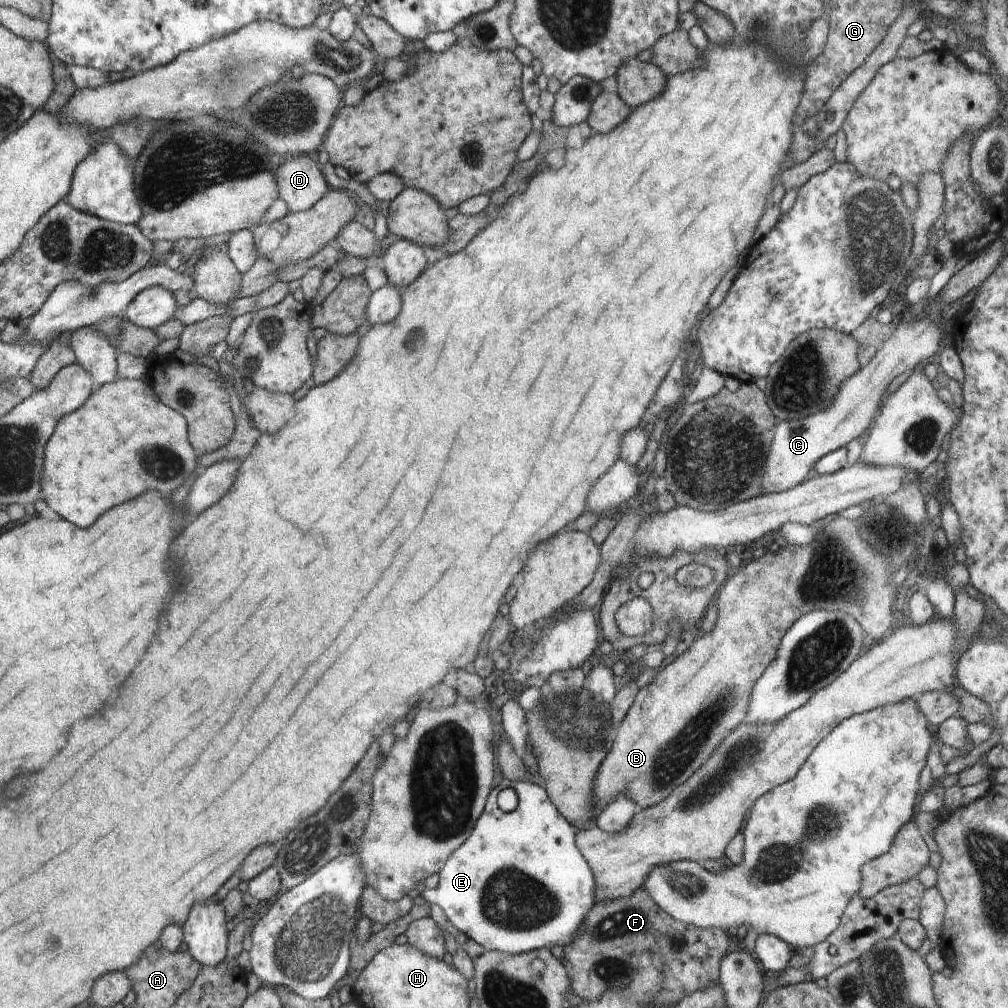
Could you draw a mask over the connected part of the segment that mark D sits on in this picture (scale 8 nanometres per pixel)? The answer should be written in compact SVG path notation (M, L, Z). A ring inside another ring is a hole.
M306 154L283 161L275 172L275 178L279 186L279 198L288 205L288 213L316 205L328 190L324 174Z

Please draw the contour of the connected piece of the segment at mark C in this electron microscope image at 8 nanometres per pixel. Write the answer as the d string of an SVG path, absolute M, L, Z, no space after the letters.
M927 315L921 317L923 320L908 326L900 320L893 336L876 349L870 363L840 385L829 407L803 419L779 423L765 463L763 494L787 491L803 483L813 473L812 468L819 458L845 447L850 440L859 440L858 437L866 432L878 416L881 401L887 395L886 389L892 379L904 372L922 368L931 356L938 353L937 324L924 319Z

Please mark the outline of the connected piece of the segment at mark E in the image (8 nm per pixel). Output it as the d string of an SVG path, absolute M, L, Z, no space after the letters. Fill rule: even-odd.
M500 777L498 786L494 787L492 793L489 794L489 802L485 806L485 810L481 814L477 824L468 840L458 848L450 857L447 858L445 865L439 874L439 883L435 889L421 887L418 891L422 898L430 904L436 903L446 914L446 918L458 928L462 934L474 942L478 942L480 946L484 946L486 951L500 951L506 954L520 954L531 950L547 948L549 951L554 945L564 946L571 941L571 936L577 931L582 919L586 916L590 907L597 902L596 900L596 882L593 877L592 868L589 866L588 860L577 849L575 833L578 828L566 820L560 811L553 805L553 801L545 790L545 787L532 781L510 780L506 777ZM504 788L512 788L518 796L518 806L515 810L507 813L498 807L497 796Z

